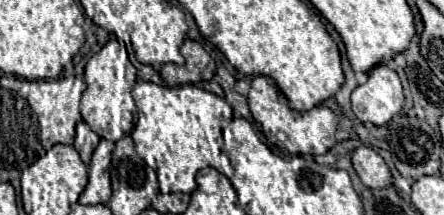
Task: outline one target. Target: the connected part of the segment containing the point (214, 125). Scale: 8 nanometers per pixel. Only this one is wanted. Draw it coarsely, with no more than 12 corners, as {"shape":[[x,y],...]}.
{"shape":[[138,81],[132,139],[162,193],[231,178],[232,107],[194,84]]}

